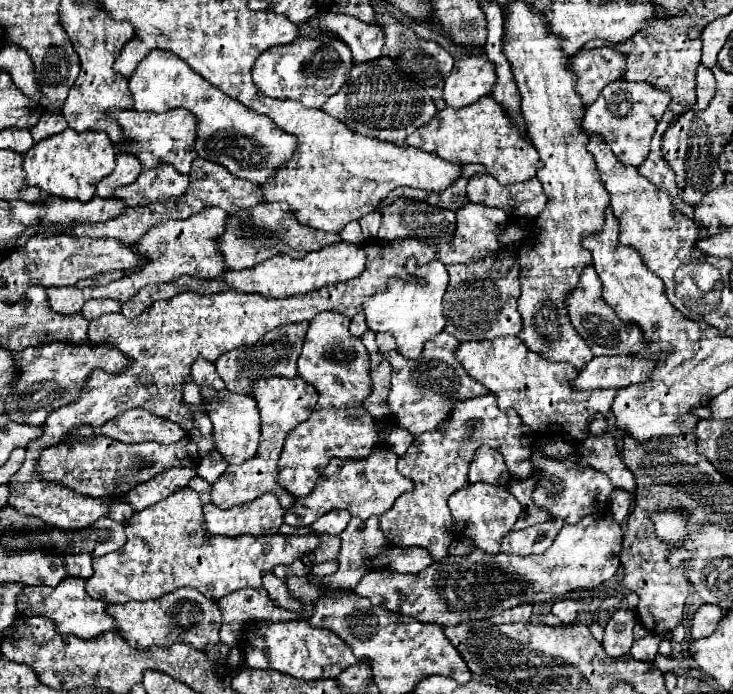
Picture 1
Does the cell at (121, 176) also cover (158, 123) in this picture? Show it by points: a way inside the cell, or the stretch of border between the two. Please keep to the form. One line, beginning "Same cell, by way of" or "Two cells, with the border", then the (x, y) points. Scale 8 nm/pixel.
Two cells, with the border (117, 153), (133, 154), (134, 156), (136, 156), (136, 158), (140, 159), (140, 162), (143, 164), (143, 167)

